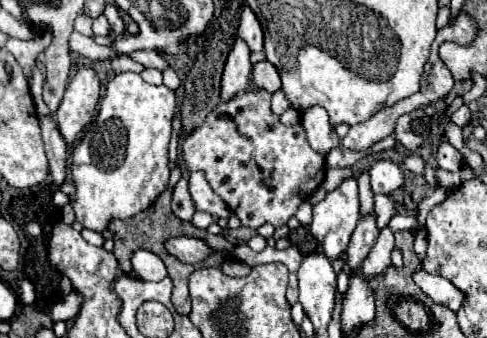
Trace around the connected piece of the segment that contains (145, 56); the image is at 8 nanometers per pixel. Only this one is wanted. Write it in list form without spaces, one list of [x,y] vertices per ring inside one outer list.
[[[139,50],[139,52],[131,52],[129,54],[129,58],[131,60],[135,60],[135,62],[139,62],[139,64],[143,64],[145,68],[157,68],[157,70],[165,70],[169,64],[167,64],[167,60],[161,56],[161,54],[157,54],[157,52],[151,52],[151,50]]]

